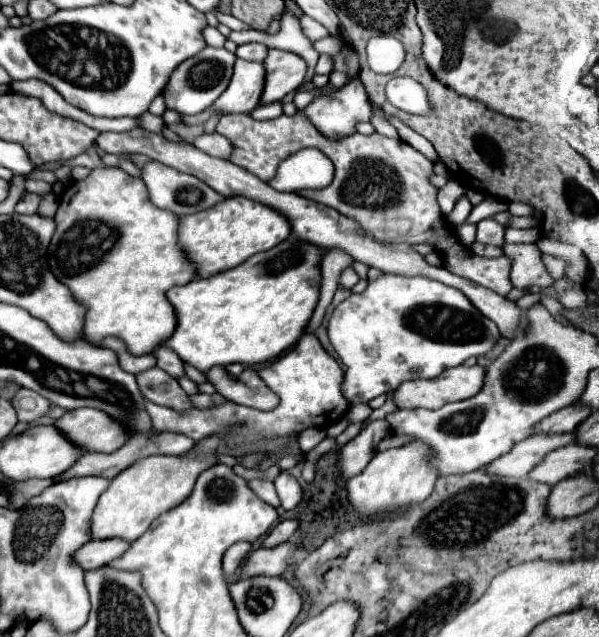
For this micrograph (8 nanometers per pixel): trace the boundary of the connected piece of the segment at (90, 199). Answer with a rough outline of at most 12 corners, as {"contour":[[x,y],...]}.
{"contour":[[95,168],[61,194],[49,270],[85,342],[131,354],[173,330],[195,268],[141,178]]}

